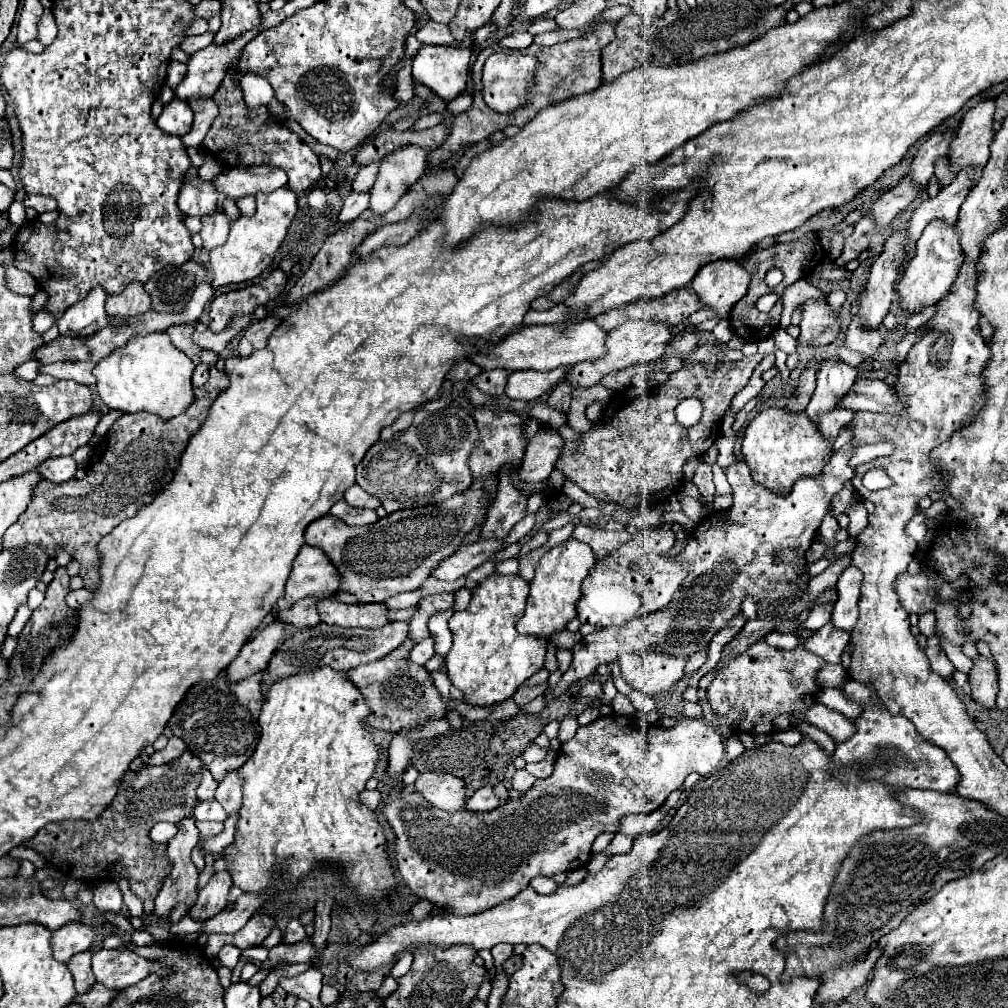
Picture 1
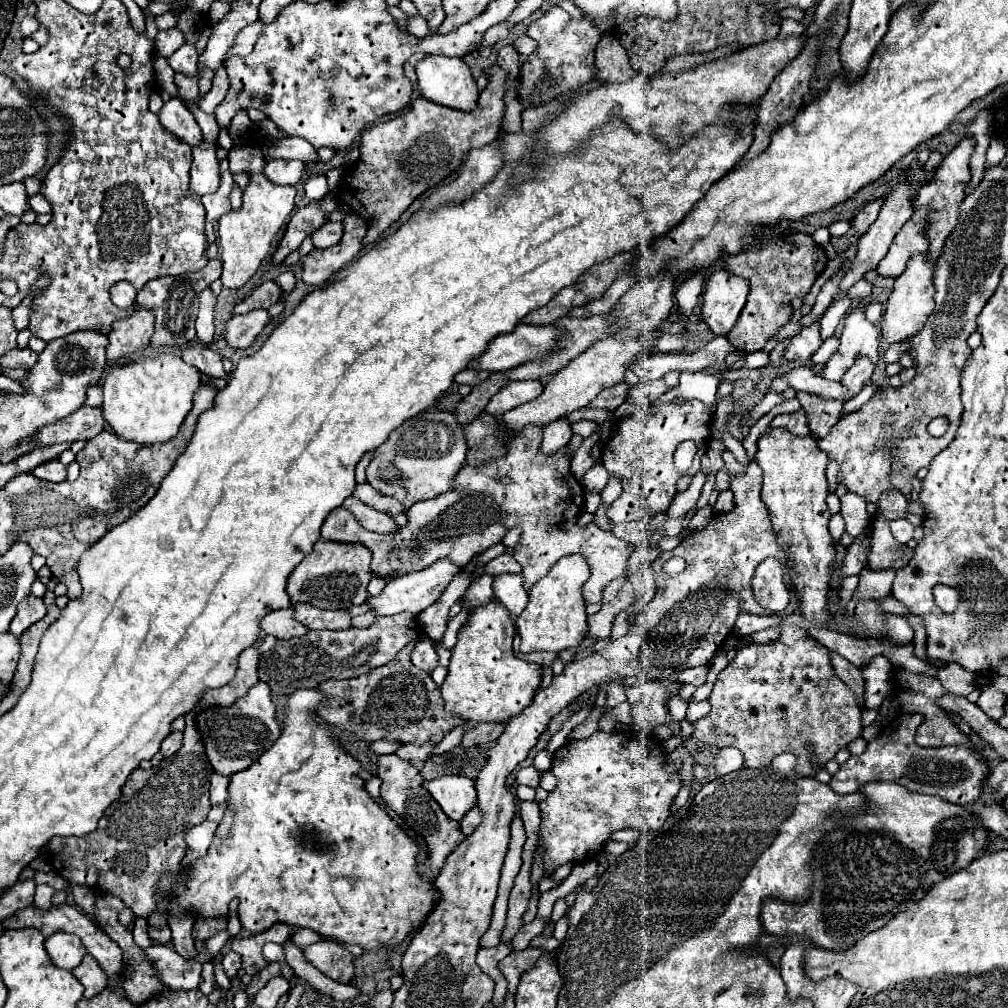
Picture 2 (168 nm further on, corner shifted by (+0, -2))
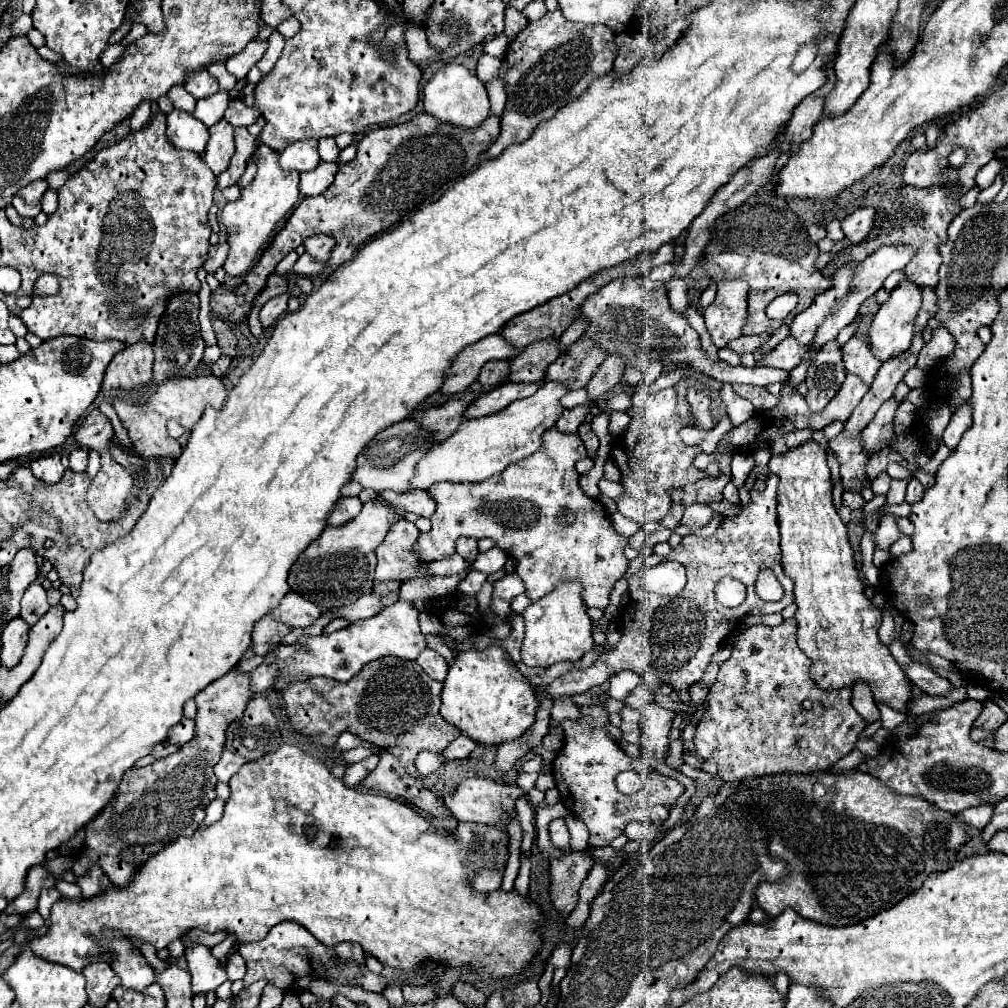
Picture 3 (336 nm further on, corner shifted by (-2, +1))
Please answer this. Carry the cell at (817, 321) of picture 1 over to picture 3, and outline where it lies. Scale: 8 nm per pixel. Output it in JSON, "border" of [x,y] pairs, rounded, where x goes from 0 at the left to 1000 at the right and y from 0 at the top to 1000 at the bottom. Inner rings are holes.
{"border":[[[781,334],[765,350],[755,354],[755,358],[751,362],[761,362],[761,364],[771,364],[771,366],[785,368],[785,366],[789,366],[797,358],[797,352],[801,348],[803,348],[801,342],[793,342],[789,336]]]}

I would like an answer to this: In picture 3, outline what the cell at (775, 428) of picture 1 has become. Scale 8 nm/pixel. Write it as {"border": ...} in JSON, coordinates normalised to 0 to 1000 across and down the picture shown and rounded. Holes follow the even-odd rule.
{"border":[[[801,438],[801,441],[793,441],[793,445],[785,445],[785,449],[767,451],[761,463],[773,473],[771,519],[775,527],[777,564],[789,580],[789,614],[793,616],[791,638],[807,656],[804,671],[814,684],[846,682],[848,676],[858,676],[864,682],[868,695],[874,695],[888,705],[900,705],[900,695],[904,693],[904,678],[890,656],[884,652],[882,644],[870,632],[870,624],[874,620],[874,604],[870,604],[856,588],[856,578],[852,576],[848,564],[840,525],[824,497],[824,469],[820,463],[818,445],[809,438]]]}

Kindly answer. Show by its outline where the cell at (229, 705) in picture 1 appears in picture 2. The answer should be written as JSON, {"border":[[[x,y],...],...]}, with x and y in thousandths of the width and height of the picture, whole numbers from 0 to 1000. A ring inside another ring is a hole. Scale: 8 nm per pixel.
{"border":[[[263,677],[253,679],[247,685],[243,694],[235,694],[233,700],[227,702],[207,702],[195,710],[197,724],[201,726],[201,738],[205,742],[207,756],[211,758],[213,766],[229,770],[247,762],[259,746],[269,742],[269,738],[277,732],[279,722],[273,714],[273,698],[267,690],[267,681]]]}

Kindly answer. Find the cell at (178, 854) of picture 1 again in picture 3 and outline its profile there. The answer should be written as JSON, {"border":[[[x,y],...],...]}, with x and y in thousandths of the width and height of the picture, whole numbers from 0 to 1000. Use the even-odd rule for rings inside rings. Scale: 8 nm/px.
{"border":[[[184,936],[184,951],[186,961],[191,969],[191,985],[207,985],[213,983],[223,971],[223,959],[217,951],[209,947],[207,939],[195,936]]]}

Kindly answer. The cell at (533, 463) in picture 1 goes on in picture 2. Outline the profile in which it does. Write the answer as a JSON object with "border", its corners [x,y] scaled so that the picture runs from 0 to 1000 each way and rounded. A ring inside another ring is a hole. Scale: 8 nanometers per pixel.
{"border":[[[555,417],[555,419],[549,419],[545,423],[539,425],[539,438],[537,438],[537,446],[541,450],[549,450],[553,448],[555,444],[563,442],[564,440],[564,435],[566,435],[566,421],[563,417]]]}

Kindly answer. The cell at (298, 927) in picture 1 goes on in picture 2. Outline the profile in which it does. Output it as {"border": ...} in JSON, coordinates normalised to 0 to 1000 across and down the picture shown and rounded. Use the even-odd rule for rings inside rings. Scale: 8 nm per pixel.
{"border":[[[318,933],[311,938],[305,938],[301,946],[313,960],[316,960],[328,972],[346,976],[352,968],[352,956],[348,944],[334,935]]]}

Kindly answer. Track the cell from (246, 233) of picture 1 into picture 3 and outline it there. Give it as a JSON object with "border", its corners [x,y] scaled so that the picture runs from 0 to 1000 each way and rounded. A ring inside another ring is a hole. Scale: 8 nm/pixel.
{"border":[[[265,144],[257,146],[255,156],[255,174],[249,180],[247,186],[239,188],[239,195],[233,201],[225,201],[219,209],[219,219],[225,229],[225,241],[227,241],[227,255],[223,259],[225,273],[241,275],[245,269],[251,267],[253,255],[257,249],[261,249],[269,235],[273,233],[275,221],[291,207],[291,203],[297,199],[297,172],[295,170],[279,170],[275,162],[275,150],[271,150]]]}

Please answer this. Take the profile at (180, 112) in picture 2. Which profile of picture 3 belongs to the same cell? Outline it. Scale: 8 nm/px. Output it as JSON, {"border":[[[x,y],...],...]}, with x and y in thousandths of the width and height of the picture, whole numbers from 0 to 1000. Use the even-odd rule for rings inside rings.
{"border":[[[172,108],[166,114],[166,136],[176,148],[188,148],[193,152],[201,152],[207,140],[207,130],[189,112]]]}

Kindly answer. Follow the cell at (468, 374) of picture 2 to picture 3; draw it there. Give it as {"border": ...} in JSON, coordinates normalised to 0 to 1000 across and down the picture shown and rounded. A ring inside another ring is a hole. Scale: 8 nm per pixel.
{"border":[[[485,358],[479,362],[477,370],[475,370],[475,380],[485,386],[485,384],[491,384],[499,374],[503,374],[505,370],[505,360],[503,358]]]}

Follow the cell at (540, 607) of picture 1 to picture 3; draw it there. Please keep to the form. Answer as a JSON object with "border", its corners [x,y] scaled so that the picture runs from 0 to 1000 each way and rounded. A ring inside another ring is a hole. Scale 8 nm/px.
{"border":[[[559,576],[547,588],[529,596],[521,606],[521,634],[517,642],[519,658],[525,662],[545,662],[553,656],[574,656],[582,646],[588,644],[586,624],[588,616],[582,610],[578,598],[578,582],[574,576]]]}

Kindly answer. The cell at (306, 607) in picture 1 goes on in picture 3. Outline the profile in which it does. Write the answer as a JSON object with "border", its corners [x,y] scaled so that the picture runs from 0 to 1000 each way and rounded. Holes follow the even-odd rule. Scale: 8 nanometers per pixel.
{"border":[[[269,610],[259,612],[251,624],[251,646],[255,650],[265,650],[267,642],[281,636],[281,632],[287,630],[289,626],[291,626],[291,622],[273,616]]]}

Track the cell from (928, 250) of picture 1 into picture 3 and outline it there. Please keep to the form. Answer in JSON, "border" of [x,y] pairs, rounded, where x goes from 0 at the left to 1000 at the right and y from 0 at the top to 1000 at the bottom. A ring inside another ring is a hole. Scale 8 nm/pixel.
{"border":[[[902,277],[894,279],[886,289],[880,301],[872,305],[872,309],[866,314],[864,326],[862,326],[862,340],[866,344],[866,352],[874,358],[880,358],[882,354],[888,354],[904,344],[906,338],[906,326],[908,326],[908,314],[914,307],[914,285],[904,281]]]}

